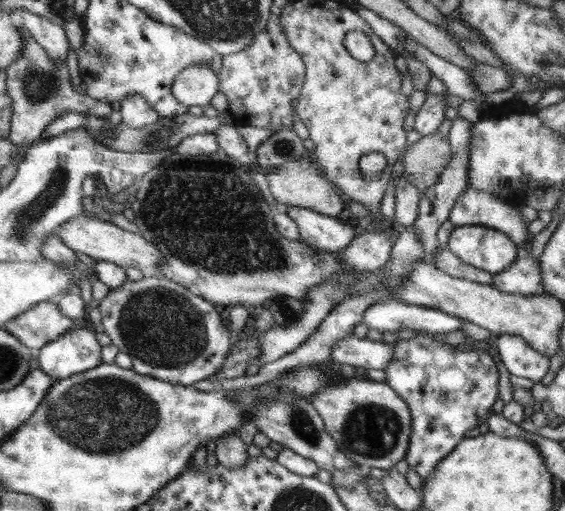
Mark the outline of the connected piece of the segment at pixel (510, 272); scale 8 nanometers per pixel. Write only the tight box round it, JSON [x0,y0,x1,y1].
[490,255,545,295]

